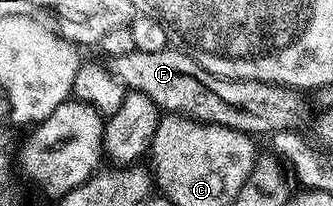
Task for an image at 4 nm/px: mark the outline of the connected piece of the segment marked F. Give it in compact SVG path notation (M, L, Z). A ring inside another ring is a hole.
M170 48L163 52L139 52L138 50L133 50L131 52L127 52L126 55L121 55L118 58L112 59L111 69L115 77L121 81L122 86L129 90L138 90L139 92L143 92L145 96L151 96L151 100L155 100L155 104L160 108L160 110L162 110L162 112L168 112L170 114L184 114L185 116L197 119L200 122L213 123L220 128L233 128L245 136L255 136L251 134L266 134L266 136L269 136L279 130L292 130L300 127L300 122L309 114L309 106L305 103L306 95L300 90L294 90L291 86L272 86L269 82L238 82L236 80L215 78L211 77L207 72L197 74L197 70L185 70L185 59L187 59L189 54L187 53L184 58L177 58L180 52L181 50L177 48Z

